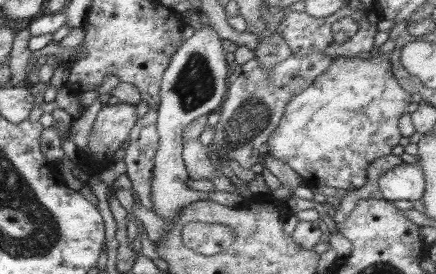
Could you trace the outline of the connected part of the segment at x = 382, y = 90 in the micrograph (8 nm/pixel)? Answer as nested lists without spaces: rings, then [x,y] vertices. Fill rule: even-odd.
[[[331,56],[329,68],[319,74],[309,88],[285,104],[283,118],[277,128],[269,134],[267,144],[263,146],[263,154],[271,156],[277,162],[287,164],[309,188],[335,188],[335,190],[359,190],[365,186],[367,168],[377,158],[385,158],[391,154],[391,148],[399,142],[397,122],[399,116],[405,114],[409,104],[409,94],[399,88],[401,84],[393,76],[391,58],[387,56],[371,56],[371,58],[347,58],[347,56]]]

